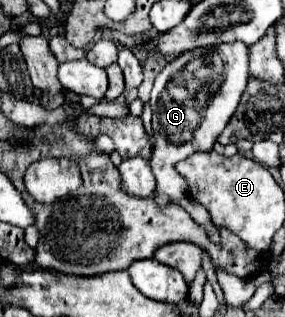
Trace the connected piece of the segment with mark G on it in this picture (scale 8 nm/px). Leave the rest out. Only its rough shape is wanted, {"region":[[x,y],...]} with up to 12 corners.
{"region":[[243,42],[189,50],[151,90],[159,206],[189,184],[249,78]]}

